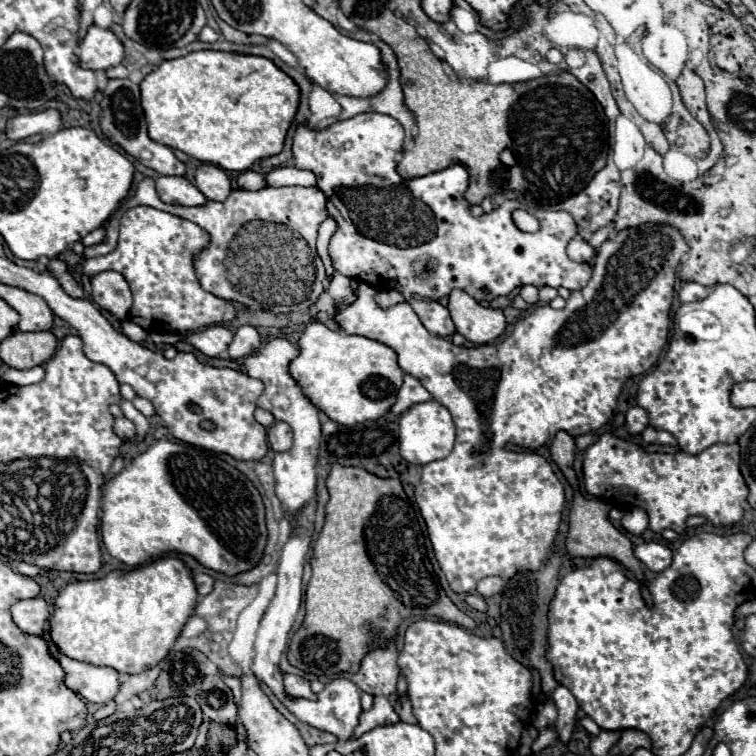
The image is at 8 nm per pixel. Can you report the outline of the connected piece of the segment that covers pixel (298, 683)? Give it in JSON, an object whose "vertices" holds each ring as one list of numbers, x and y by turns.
{"vertices":[[284,674,284,690,290,698,306,698,306,700,316,700,318,698,312,692,310,682,296,676,296,674]]}

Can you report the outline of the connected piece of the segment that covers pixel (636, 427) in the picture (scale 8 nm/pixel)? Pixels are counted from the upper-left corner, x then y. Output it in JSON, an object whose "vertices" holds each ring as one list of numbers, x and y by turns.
{"vertices":[[634,406,626,412,626,428,630,434,640,434,648,426,648,414,640,406]]}

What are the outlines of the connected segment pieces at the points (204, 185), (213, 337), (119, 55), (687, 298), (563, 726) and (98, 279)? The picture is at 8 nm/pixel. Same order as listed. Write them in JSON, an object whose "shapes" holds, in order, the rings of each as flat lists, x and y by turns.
{"shapes":[[[202,164,196,170,194,184,208,200,214,200,214,202,224,202,232,190,230,178,226,176,226,172,214,164]],[[210,326,198,334,192,334,188,342,194,344,202,354,210,358,220,358,232,342,232,332,224,326]],[[90,26,86,38,80,42,80,64,88,70,106,70,124,58,124,46,108,28]],[[686,282,678,296,680,296,680,302,696,302,696,300,702,300,710,294,710,288,702,286,702,284,696,284,696,282]],[[558,686,552,692,552,700,558,708,558,722,556,722,556,732,558,738,562,742,570,740,570,734,574,730,574,722,576,722,576,712,578,712,578,702,574,698,574,694,566,688,566,686]],[[102,272,92,278,92,300,120,322,128,318,132,308,130,286,118,272]]]}

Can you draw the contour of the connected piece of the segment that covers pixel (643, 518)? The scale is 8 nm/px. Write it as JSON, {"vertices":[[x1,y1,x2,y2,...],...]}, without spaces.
{"vertices":[[630,510,622,516,620,522,622,522,626,532,636,534,636,536,640,536,648,528,648,516,646,516,644,510]]}

